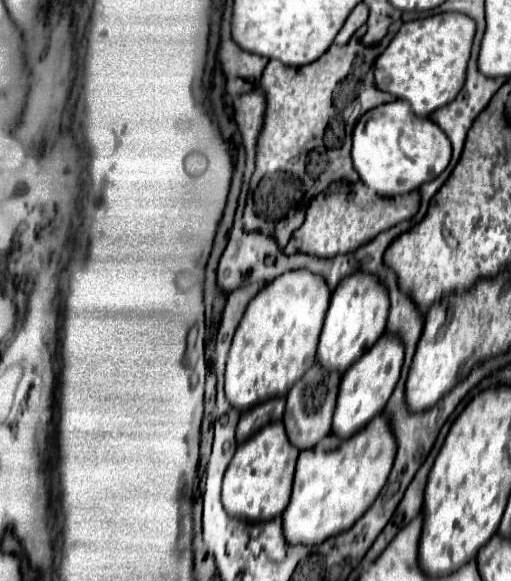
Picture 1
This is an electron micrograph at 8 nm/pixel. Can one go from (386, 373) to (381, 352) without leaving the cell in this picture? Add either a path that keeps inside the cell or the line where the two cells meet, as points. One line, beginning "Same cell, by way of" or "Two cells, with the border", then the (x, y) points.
Same cell, by way of (382, 375), (373, 381)

